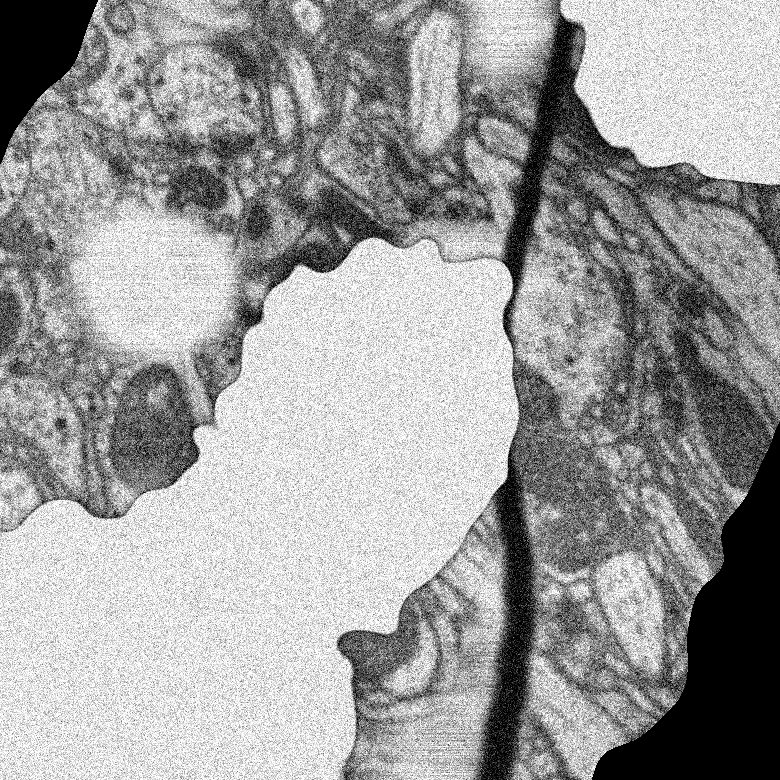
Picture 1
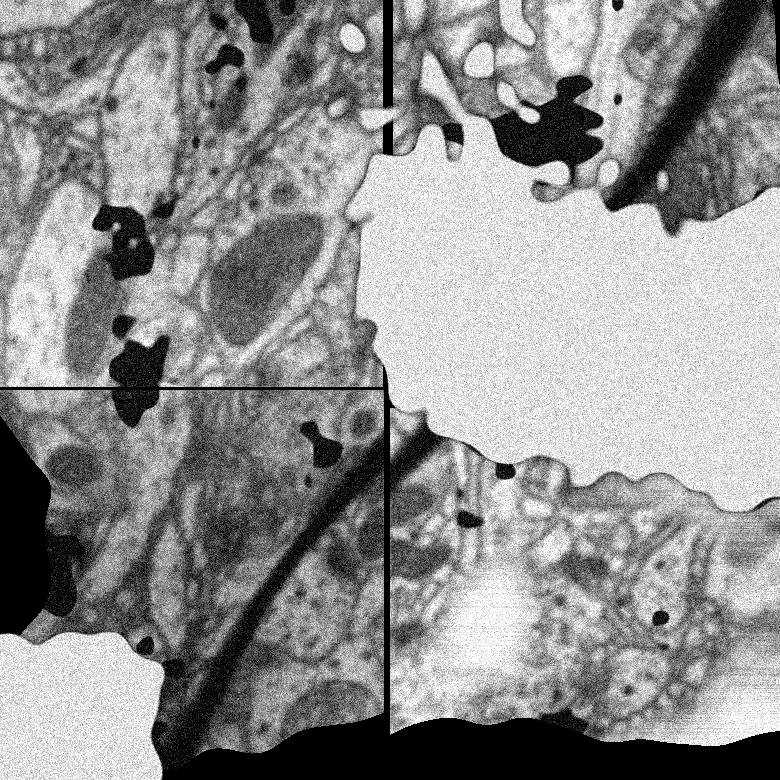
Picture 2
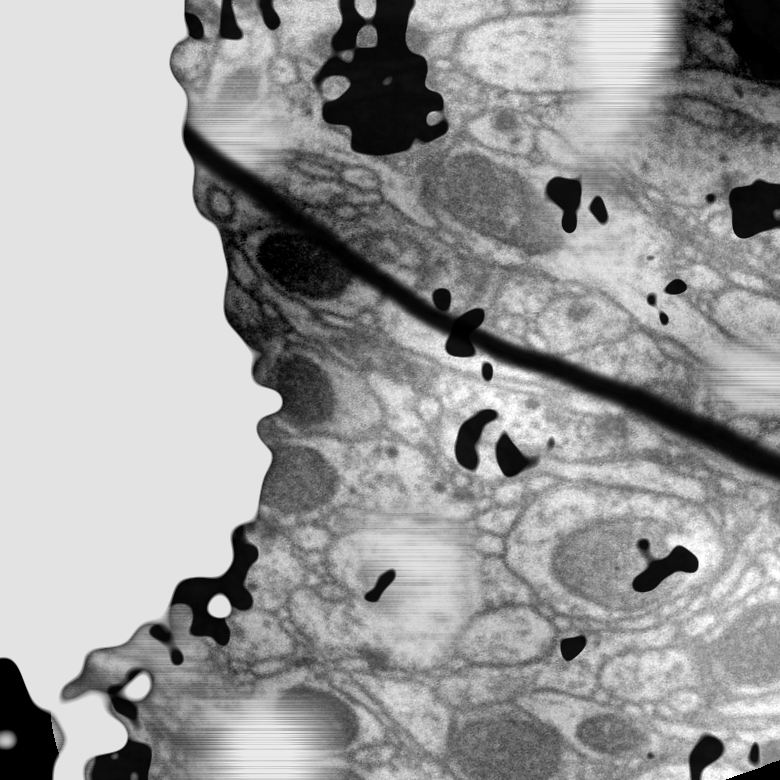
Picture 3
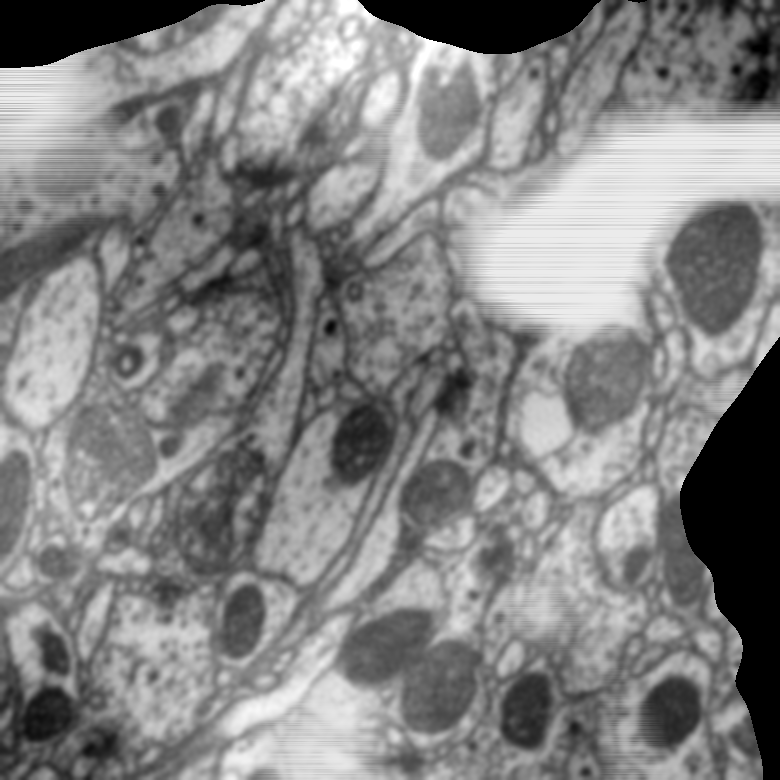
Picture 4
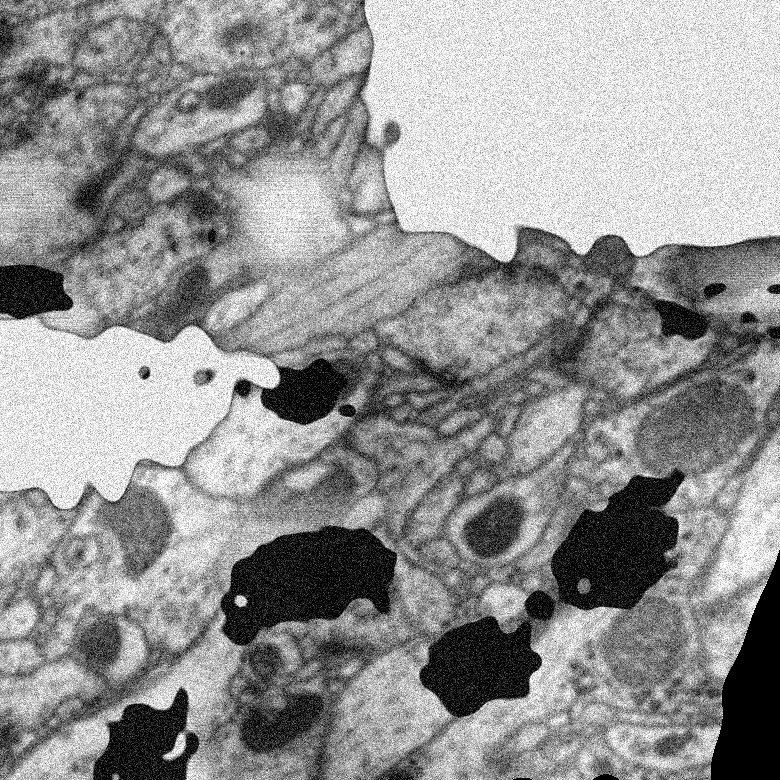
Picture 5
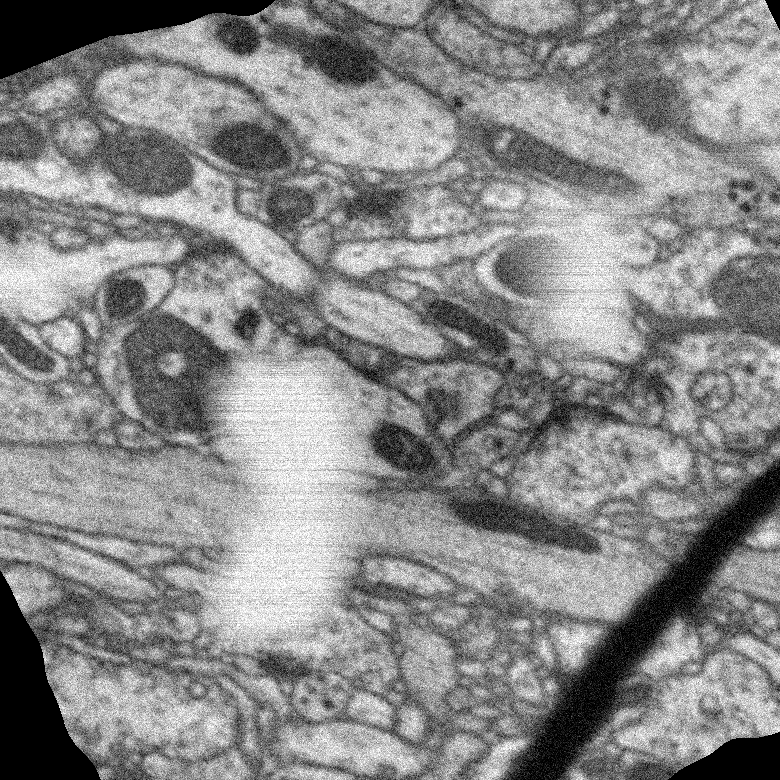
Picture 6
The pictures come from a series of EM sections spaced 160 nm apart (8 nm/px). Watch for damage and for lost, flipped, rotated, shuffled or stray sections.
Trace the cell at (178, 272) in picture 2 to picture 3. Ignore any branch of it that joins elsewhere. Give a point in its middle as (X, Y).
(506, 131)

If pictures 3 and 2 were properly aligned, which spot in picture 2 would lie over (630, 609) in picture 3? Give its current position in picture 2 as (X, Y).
(700, 193)

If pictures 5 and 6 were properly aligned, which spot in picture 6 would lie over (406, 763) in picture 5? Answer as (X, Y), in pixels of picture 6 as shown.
(375, 63)

